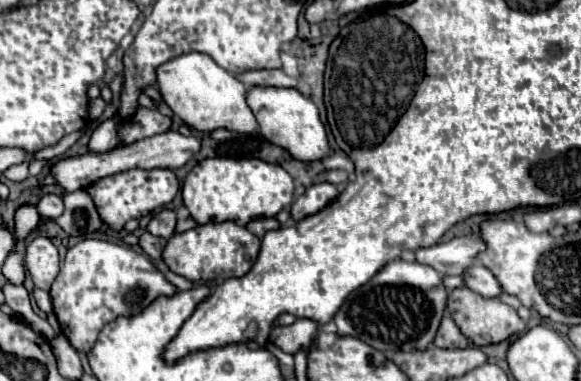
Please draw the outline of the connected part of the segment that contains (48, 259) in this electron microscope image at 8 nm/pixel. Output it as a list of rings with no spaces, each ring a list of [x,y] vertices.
[[[35,237],[27,245],[25,267],[33,277],[35,287],[49,291],[51,283],[59,273],[59,253],[57,247],[47,237]]]

